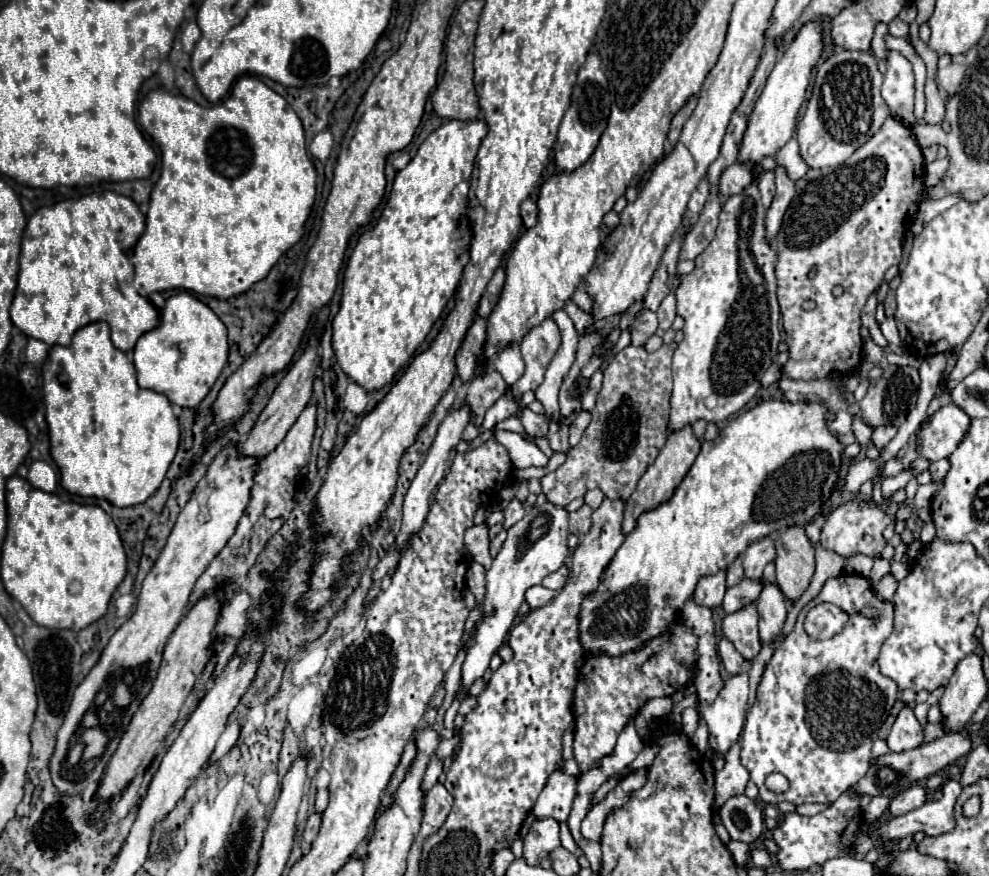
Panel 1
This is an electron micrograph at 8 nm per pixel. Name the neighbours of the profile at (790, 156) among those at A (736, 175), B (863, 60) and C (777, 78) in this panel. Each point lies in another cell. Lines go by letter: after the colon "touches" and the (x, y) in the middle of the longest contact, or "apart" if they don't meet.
A: apart
B: touches (800, 152)
C: touches (782, 146)

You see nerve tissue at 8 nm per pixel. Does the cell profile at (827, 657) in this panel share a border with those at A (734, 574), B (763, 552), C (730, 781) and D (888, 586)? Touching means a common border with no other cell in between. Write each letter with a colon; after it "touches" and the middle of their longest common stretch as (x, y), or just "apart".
A: apart
B: apart
C: touches (743, 763)
D: touches (877, 597)

